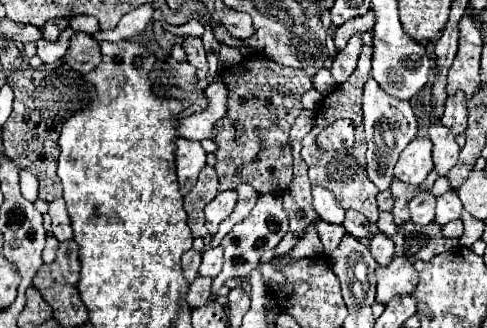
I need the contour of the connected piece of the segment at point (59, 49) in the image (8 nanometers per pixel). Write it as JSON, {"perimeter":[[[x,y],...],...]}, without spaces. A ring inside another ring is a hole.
{"perimeter":[[[68,26],[68,28],[62,32],[62,36],[60,36],[58,42],[38,40],[36,46],[38,46],[38,56],[42,58],[42,62],[44,62],[44,64],[54,64],[54,62],[58,62],[58,60],[66,54],[66,50],[70,48],[70,38],[72,38],[72,34],[74,34],[74,30]]]}

